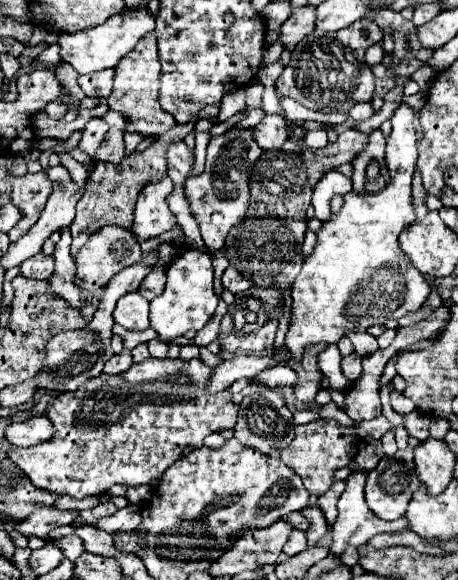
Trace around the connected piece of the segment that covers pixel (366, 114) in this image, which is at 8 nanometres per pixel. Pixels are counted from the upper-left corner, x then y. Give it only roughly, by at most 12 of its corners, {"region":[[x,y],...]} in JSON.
{"region":[[357,102],[347,112],[351,120],[363,122],[375,114],[371,102]]}

